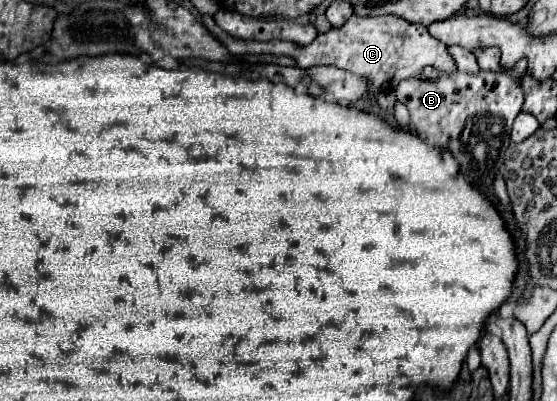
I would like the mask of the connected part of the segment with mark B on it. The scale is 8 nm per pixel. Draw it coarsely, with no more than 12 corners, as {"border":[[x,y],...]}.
{"border":[[526,61],[406,79],[414,133],[490,191],[522,111]]}

